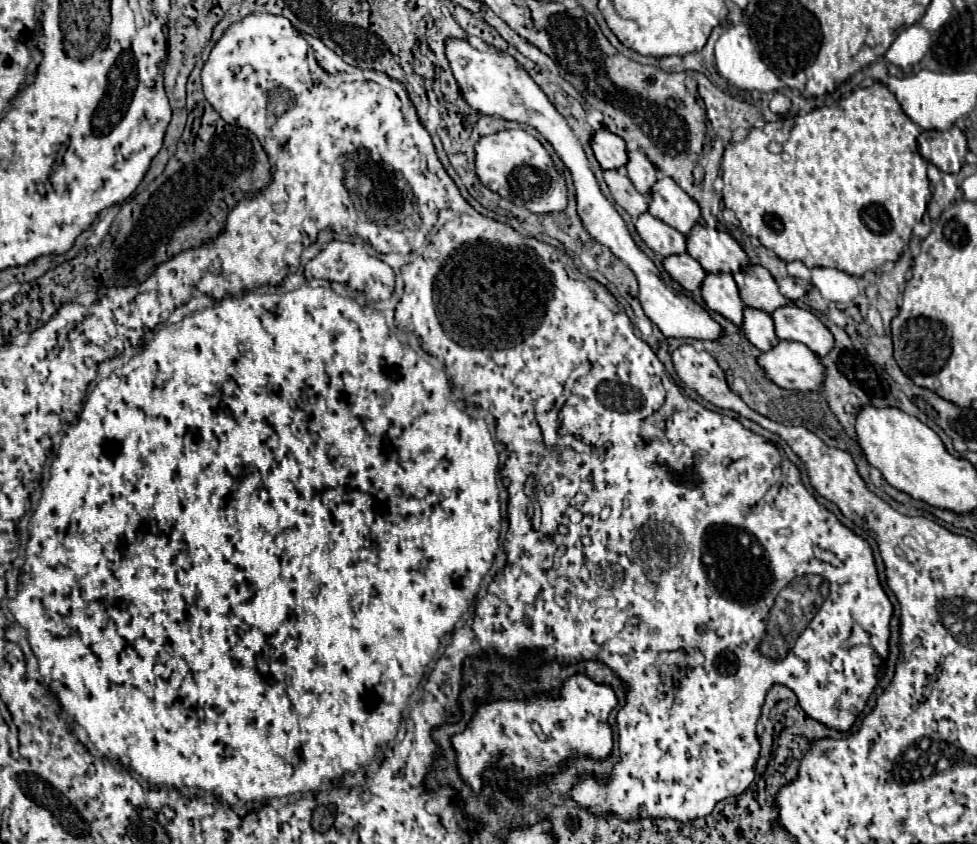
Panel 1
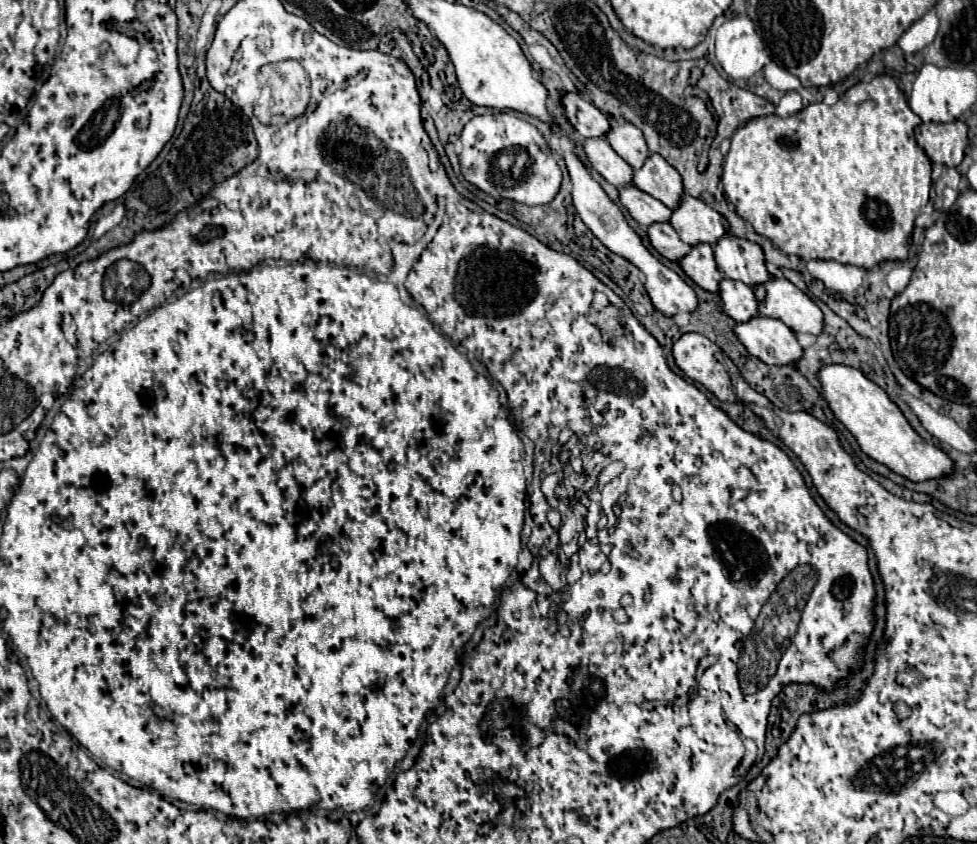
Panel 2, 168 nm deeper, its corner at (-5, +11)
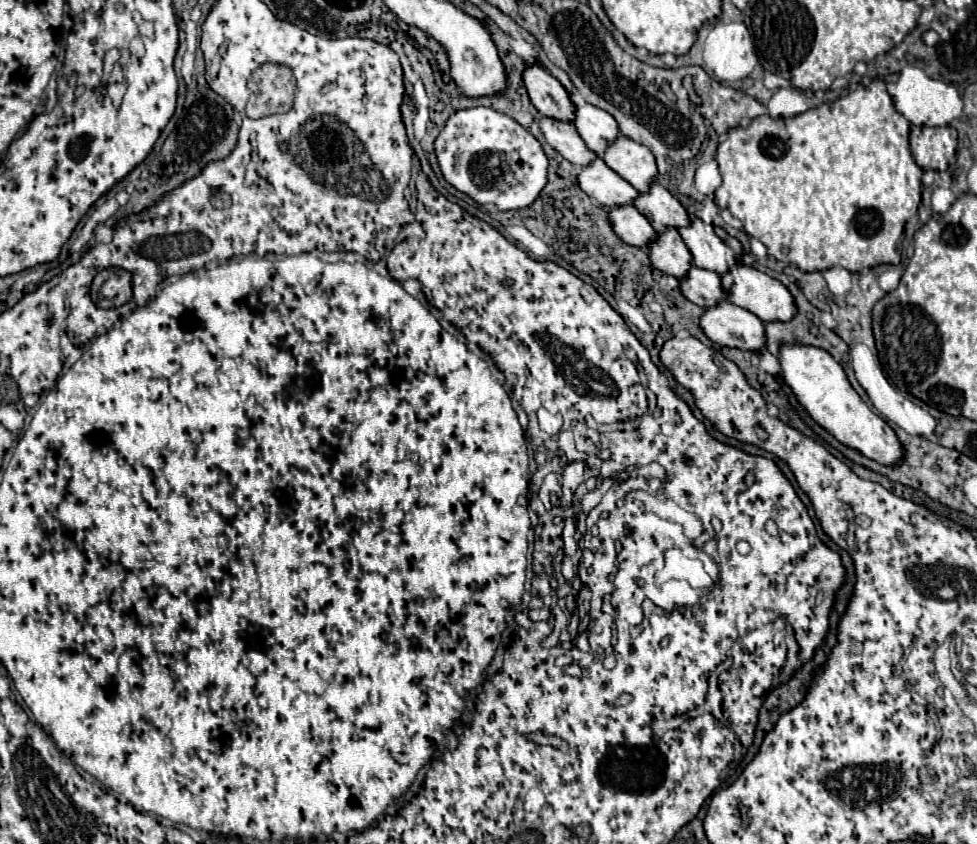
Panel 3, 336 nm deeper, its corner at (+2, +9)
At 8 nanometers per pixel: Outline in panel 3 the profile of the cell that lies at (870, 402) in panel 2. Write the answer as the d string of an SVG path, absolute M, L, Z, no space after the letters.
M782 345L780 365L782 377L796 393L798 401L808 409L812 419L830 431L840 443L860 451L864 457L874 459L880 465L894 465L894 461L902 457L902 443L894 429L854 391L842 365L836 363L828 351L812 345Z

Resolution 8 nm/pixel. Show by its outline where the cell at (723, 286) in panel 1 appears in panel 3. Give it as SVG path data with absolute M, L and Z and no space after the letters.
M676 229L658 233L658 239L650 245L650 261L656 269L674 275L676 279L686 279L692 265L690 249L686 249L686 243L678 237Z

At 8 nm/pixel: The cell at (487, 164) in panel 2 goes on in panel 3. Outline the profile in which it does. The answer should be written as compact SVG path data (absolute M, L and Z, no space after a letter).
M488 107L454 113L436 139L436 157L446 181L476 203L494 203L500 211L524 209L546 187L548 157L536 137L504 113Z

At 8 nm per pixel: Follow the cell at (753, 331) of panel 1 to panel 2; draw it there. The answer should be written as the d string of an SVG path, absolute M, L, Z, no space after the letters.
M721 279L719 283L721 309L735 321L745 321L757 315L757 303L753 303L753 289L741 281Z

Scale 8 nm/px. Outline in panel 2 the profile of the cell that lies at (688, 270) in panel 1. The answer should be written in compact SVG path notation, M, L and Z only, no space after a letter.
M669 223L649 225L647 235L649 235L651 245L669 261L677 261L681 259L681 255L685 255L685 251L689 251L689 245L677 239L677 233L673 231L673 227L669 227Z

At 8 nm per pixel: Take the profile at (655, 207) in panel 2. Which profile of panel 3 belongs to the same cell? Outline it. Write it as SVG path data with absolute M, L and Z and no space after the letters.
M596 159L590 167L582 169L578 175L578 183L590 199L606 207L634 205L634 197L638 197L638 191L628 181L622 181L618 173L608 169L602 159Z

